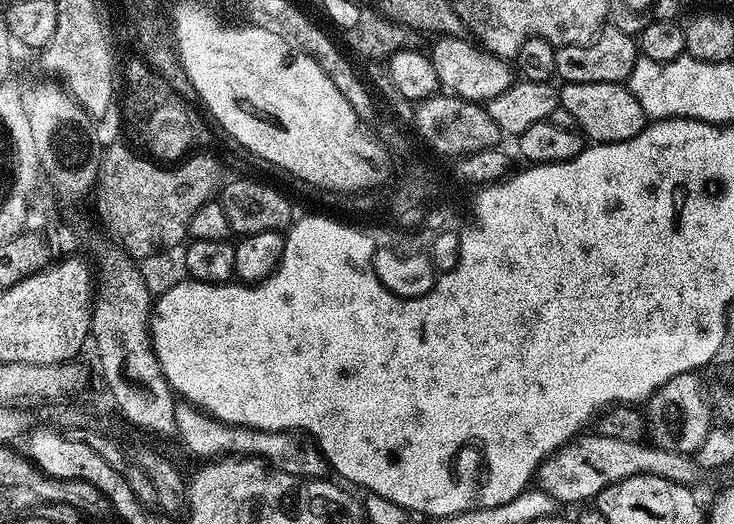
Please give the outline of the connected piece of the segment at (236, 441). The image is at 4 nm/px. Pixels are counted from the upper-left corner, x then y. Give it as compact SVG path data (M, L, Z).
M188 402L176 405L175 435L196 456L200 458L224 458L229 454L241 456L258 456L284 472L290 472L301 478L320 478L325 475L326 461L320 449L311 439L291 431L268 432L254 428L244 428L237 424L224 424L221 420L213 420L207 412Z

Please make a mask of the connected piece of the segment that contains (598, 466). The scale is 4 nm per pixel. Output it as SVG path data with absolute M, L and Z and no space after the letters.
M595 434L584 435L577 435L575 438L568 440L567 443L556 448L547 459L541 461L538 469L539 491L545 492L561 505L576 504L579 500L586 500L582 502L591 501L599 496L600 491L606 486L617 484L619 480L624 480L627 476L664 476L670 482L687 484L689 486L695 485L695 480L702 476L702 469L696 465L695 459L683 452L667 452L665 448L653 446L651 443L648 443L649 445L640 443L635 440L606 438L605 436L597 436Z

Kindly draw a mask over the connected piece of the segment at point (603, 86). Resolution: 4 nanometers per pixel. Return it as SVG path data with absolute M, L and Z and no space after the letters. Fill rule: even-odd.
M574 82L565 83L558 92L558 104L570 110L575 127L589 141L597 144L613 144L634 138L642 131L646 117L642 102L623 83Z

